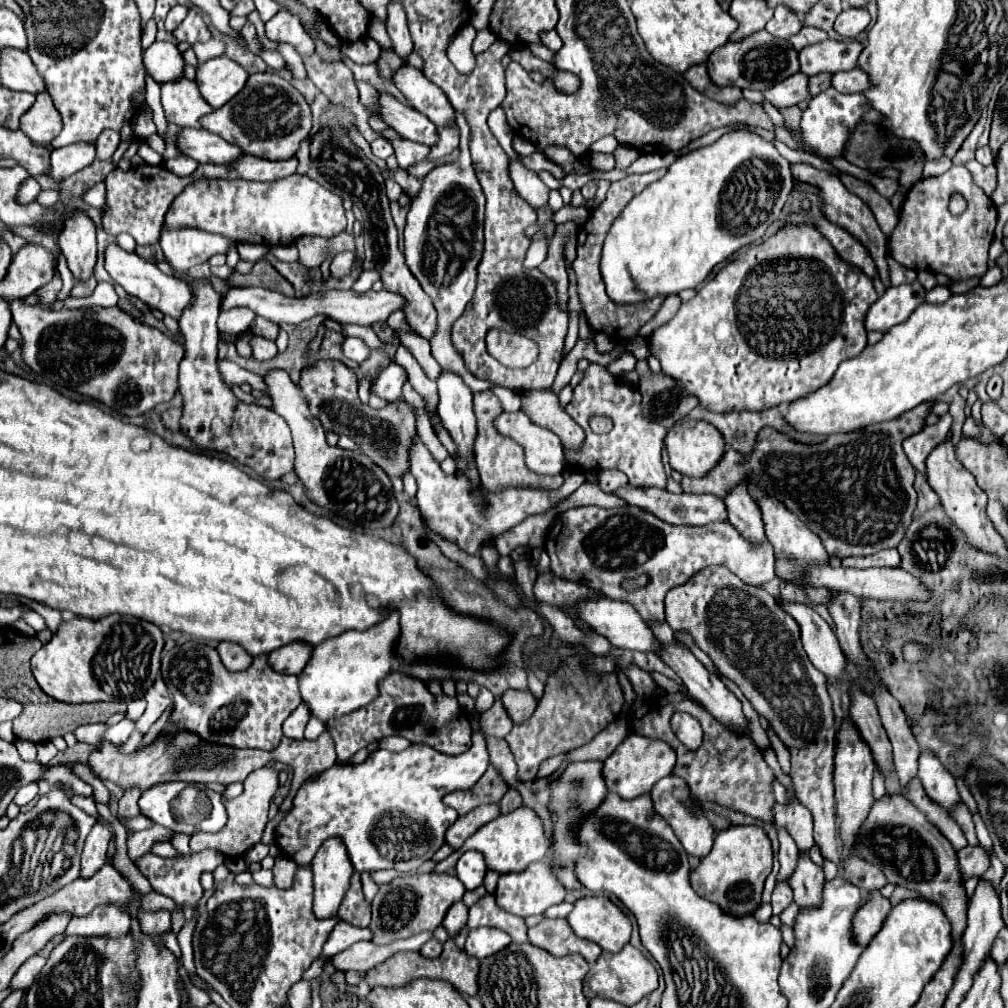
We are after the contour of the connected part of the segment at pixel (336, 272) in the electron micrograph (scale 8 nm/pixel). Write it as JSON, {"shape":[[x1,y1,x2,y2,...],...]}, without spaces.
{"shape":[[340,252,334,256,332,264,330,264,330,270,332,270,332,276,334,278,342,278,342,276,348,276,350,270,352,270,352,264,354,264,354,256,350,252]]}

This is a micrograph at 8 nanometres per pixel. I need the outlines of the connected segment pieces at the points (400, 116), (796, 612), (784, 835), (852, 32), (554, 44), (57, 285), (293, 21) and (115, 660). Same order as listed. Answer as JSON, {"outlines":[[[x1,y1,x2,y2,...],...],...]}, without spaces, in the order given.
{"outlines":[[[380,94,380,104,378,108,370,108,372,114,380,114,380,118,396,130,402,138,420,142,420,144,434,144,438,140,438,130,436,126,420,112,414,112,412,106,404,106,398,100,394,100,388,94]],[[786,604,782,608,800,624,802,644,814,668,818,668,828,678,842,678,848,664,838,646,834,630,810,606]],[[778,828,778,840,780,840,780,852,778,852,780,876,778,876,778,880,788,880,788,876,794,872,794,866,796,866,798,846,786,828]],[[846,8,834,22,834,30,844,38,858,36,870,24,870,14,866,8]],[[553,29,550,30,550,32,544,32,544,34,542,34,542,44,544,44,544,46,548,46,550,50,560,50,560,46,562,46,562,40,560,40,558,32]],[[56,270,56,272,54,272,54,280,36,292,36,294,38,294,38,298,40,298,38,306,42,306,42,308,50,310,50,308,52,308,52,304,56,302,56,298,58,298,60,288,62,288,62,280,60,280,60,272]],[[280,10,274,18,270,18,270,20,264,24,264,28,266,28,266,36,268,36,270,40,292,44,300,56,310,56,310,54,314,54,314,42,312,42,312,38,306,34,306,30,302,28,298,16,290,14,290,12,286,12,286,10]],[[120,614,102,620,74,618,62,622,50,642,32,656,32,674,40,688,60,702,130,702,144,696,156,680,160,662,154,654,162,652,162,646,162,630,146,620]]]}

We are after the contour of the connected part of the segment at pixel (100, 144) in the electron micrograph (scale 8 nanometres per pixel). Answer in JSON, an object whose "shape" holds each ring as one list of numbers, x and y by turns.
{"shape":[[112,130,102,132,98,136,98,142,96,142,96,158,98,160,110,160,112,154,116,152,118,144,120,144,120,134,118,132,112,132]]}

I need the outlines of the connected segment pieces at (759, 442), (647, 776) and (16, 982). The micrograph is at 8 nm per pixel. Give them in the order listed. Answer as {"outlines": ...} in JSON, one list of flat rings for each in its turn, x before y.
{"outlines":[[[922,402,918,408,912,408,910,412,894,420,870,424,866,428,858,428,846,434,834,434,834,436,828,436,820,444,802,444,802,442,792,440,788,434,782,434,766,426,760,430,750,456,726,446,722,464,710,470,704,478,682,478,682,490,726,498,726,492,730,492,734,484,742,484,742,480,746,478,748,482,756,480,756,484,764,488,768,496,778,498,814,534,820,536,830,556,836,556,842,560,848,556,868,556,884,548,896,548,896,544,902,542,906,528,912,524,912,514,916,510,916,498,918,498,914,490,916,470,906,460,902,442,904,438,918,434,924,428,924,422,932,412,932,406,934,402]],[[630,734,606,760,604,760,604,778,606,778,606,786,610,792,616,792,618,796,630,800,642,794,648,794,650,788,670,776,672,768,676,764,676,756,674,756,674,748,670,748,670,744,662,742,662,740,650,740,646,736,638,736,638,734]],[[40,954,28,958,28,960,18,968,18,972,14,974,14,978,12,978,12,982,10,982,10,988,12,988,12,990,16,990,16,988,28,990,30,984,32,984,32,980,36,978,36,974,42,970,44,964,46,964,46,958,40,956]]]}

